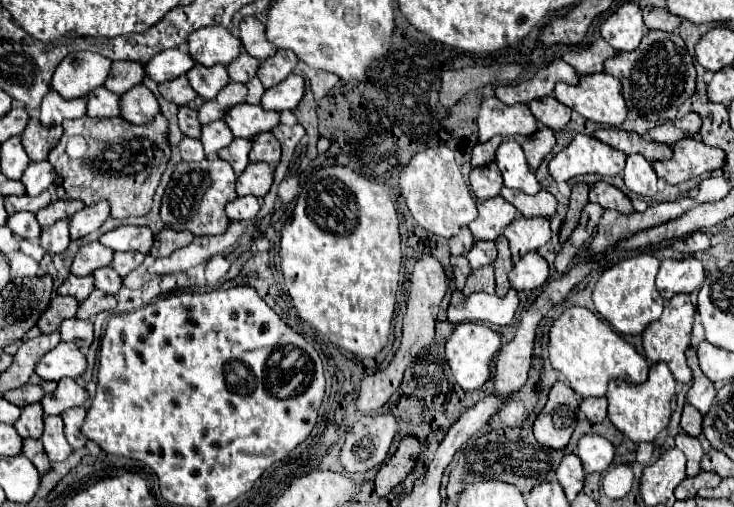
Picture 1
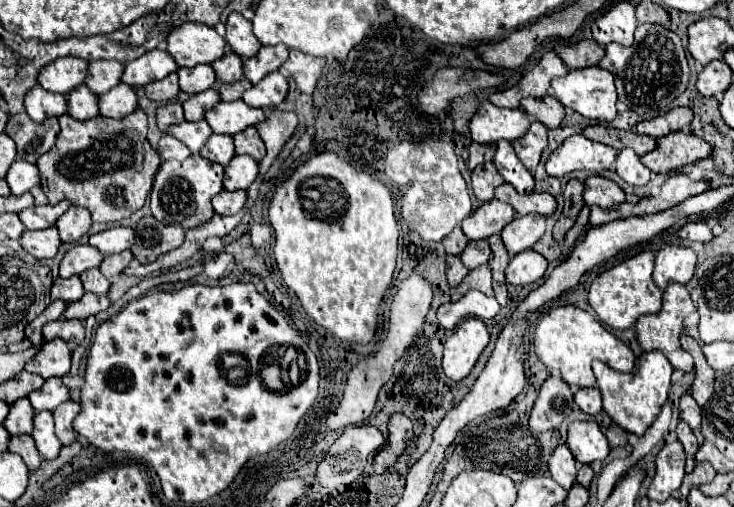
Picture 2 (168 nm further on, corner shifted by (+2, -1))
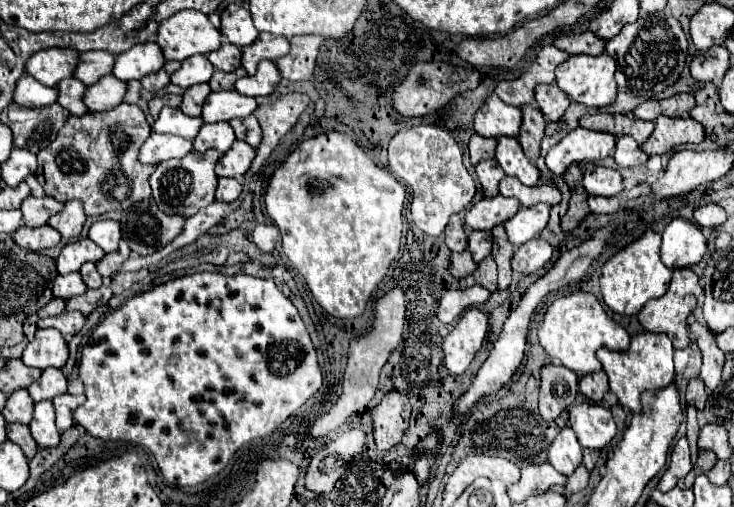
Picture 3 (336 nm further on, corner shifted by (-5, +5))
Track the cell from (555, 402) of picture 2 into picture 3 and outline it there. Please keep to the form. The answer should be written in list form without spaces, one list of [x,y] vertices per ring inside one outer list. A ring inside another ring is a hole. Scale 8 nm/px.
[[[546,364],[540,370],[540,414],[544,420],[554,420],[564,408],[570,408],[578,396],[578,376],[562,364]]]

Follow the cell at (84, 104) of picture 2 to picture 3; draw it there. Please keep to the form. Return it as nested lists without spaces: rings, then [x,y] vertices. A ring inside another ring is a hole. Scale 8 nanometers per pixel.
[[[64,78],[62,82],[58,82],[56,90],[58,90],[56,102],[62,108],[66,108],[70,114],[82,116],[88,112],[86,106],[82,104],[82,94],[84,94],[86,86],[82,82],[78,82],[78,78]]]

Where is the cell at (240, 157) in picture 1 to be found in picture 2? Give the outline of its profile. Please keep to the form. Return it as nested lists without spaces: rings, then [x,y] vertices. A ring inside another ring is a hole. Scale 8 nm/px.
[[[211,134],[211,140],[207,140],[207,144],[203,146],[201,152],[203,158],[221,164],[223,168],[229,166],[229,162],[235,156],[235,144],[231,136],[223,136],[223,134]]]

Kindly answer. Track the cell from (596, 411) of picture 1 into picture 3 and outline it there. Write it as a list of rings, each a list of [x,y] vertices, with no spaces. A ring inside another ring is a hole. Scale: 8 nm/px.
[[[604,370],[580,376],[578,386],[580,386],[580,392],[582,392],[588,400],[594,400],[594,402],[600,402],[602,396],[610,390],[610,388],[608,388],[608,378],[606,378],[606,372],[604,372]]]

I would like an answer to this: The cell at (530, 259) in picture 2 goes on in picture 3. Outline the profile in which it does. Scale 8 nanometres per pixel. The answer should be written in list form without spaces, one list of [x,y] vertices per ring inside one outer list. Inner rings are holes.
[[[534,238],[516,250],[512,258],[512,270],[520,274],[532,274],[540,270],[550,258],[552,258],[552,246],[542,238]]]

